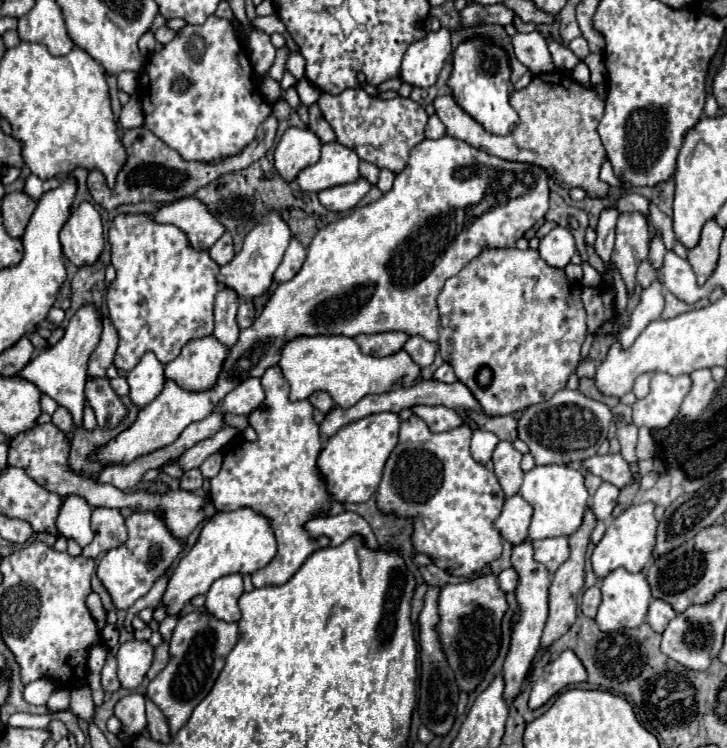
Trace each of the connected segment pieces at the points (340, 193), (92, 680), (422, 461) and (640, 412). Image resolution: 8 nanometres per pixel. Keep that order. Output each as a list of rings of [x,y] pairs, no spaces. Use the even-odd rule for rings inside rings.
[[[360,177],[358,181],[354,183],[348,183],[348,185],[336,185],[336,187],[330,187],[330,189],[324,189],[318,193],[318,199],[320,203],[324,203],[324,207],[328,207],[330,211],[350,211],[358,205],[358,201],[370,191],[370,183]]]
[[[102,645],[92,647],[90,655],[88,655],[88,683],[92,689],[92,697],[94,697],[94,705],[102,705],[102,697],[104,691],[100,687],[100,669],[106,661],[106,649]]]
[[[410,417],[400,427],[400,441],[386,461],[384,477],[376,493],[376,505],[380,513],[394,513],[396,517],[412,521],[414,551],[428,555],[434,561],[434,565],[438,565],[454,577],[478,575],[488,563],[496,561],[502,553],[502,537],[492,525],[494,519],[500,515],[506,497],[498,485],[496,475],[492,471],[486,471],[484,465],[472,459],[470,437],[472,431],[468,425],[462,425],[456,431],[432,433],[420,417]]]
[[[654,373],[650,381],[650,393],[632,405],[634,425],[648,429],[668,427],[668,403],[680,399],[680,395],[674,391],[686,391],[690,389],[690,383],[690,375],[674,377],[668,373]]]

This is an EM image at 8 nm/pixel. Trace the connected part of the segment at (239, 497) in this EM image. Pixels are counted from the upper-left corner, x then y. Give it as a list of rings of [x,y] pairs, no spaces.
[[[270,367],[264,373],[262,387],[266,391],[264,403],[268,405],[268,411],[252,411],[248,417],[248,423],[258,433],[258,439],[234,443],[226,451],[222,469],[216,477],[212,477],[210,487],[210,495],[218,511],[250,507],[272,521],[278,553],[266,567],[252,575],[254,587],[286,583],[314,551],[328,547],[328,537],[312,539],[304,525],[314,517],[326,517],[332,509],[332,495],[328,493],[326,481],[316,463],[322,451],[322,441],[318,423],[312,419],[314,407],[306,399],[288,399],[288,383],[284,383],[278,367]]]

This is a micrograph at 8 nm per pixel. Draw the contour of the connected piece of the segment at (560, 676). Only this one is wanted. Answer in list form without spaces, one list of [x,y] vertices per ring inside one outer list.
[[[564,651],[558,659],[548,663],[544,679],[536,681],[530,693],[530,709],[542,707],[552,695],[562,691],[568,685],[576,685],[586,681],[586,671],[580,659],[576,659],[574,651]]]

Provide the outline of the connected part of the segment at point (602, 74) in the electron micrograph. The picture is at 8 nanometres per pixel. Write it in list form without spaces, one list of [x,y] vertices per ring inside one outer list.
[[[590,53],[588,57],[582,59],[588,69],[590,69],[590,83],[592,85],[606,85],[606,65],[604,65],[604,59],[602,55],[594,55]]]

